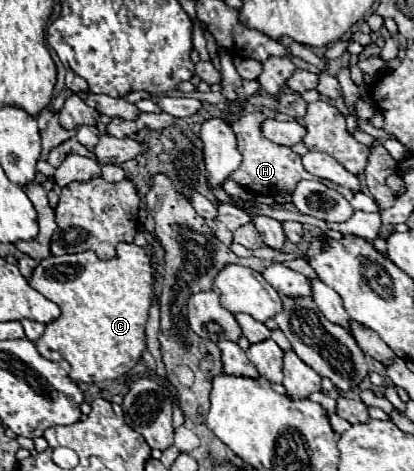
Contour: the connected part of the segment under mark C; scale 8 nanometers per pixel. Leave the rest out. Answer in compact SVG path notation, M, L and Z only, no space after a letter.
M121 242L117 246L117 256L111 260L101 260L93 250L49 256L39 262L29 284L61 308L61 316L47 324L45 334L35 342L35 346L43 358L53 360L55 356L61 356L67 360L71 364L69 376L75 382L101 382L119 378L141 360L141 352L145 350L145 324L153 304L153 268L151 256L145 248Z

